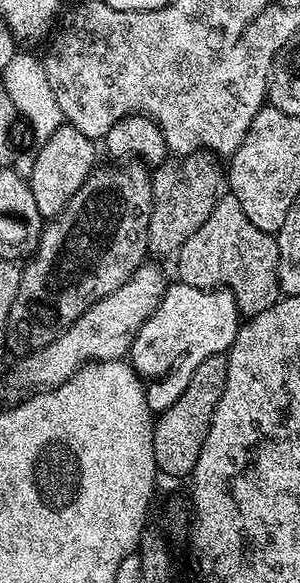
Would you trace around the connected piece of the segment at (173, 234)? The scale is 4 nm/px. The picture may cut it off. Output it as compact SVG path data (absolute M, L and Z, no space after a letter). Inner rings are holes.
M207 154L175 158L166 166L156 168L159 169L154 169L151 177L153 202L147 231L147 246L152 253L156 252L159 256L174 257L178 253L179 247L190 241L194 232L203 230L203 223L215 209L215 204L207 204L207 200L203 200L203 196L195 196L195 204L187 204L187 192L195 192L195 188L199 188L199 192L207 192L207 188L215 188L222 193L225 188L225 180L211 180L211 176L207 176L207 172L221 171L220 165ZM195 164L207 164L207 168L203 168L203 180L195 180Z

